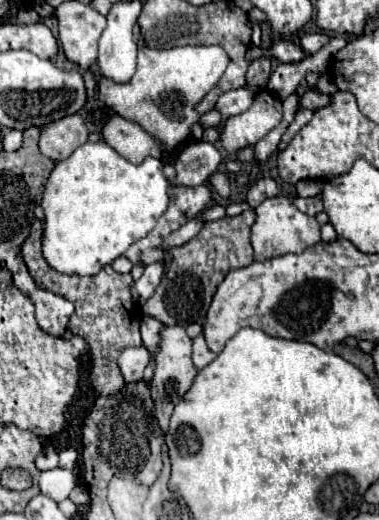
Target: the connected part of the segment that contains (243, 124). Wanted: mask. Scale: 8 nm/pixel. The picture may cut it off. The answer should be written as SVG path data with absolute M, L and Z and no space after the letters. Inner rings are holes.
M267 90L259 92L249 110L225 120L219 140L223 148L233 154L245 146L257 144L269 130L279 126L281 118L283 114L277 108L277 98ZM265 98L269 98L269 102Z

